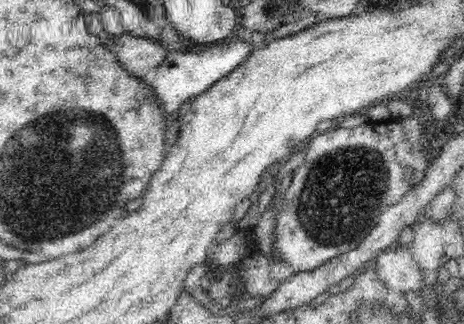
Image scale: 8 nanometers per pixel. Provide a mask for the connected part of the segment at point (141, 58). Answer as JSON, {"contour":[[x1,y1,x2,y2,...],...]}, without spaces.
{"contour":[[123,32,115,38,113,46,118,64,135,78,145,81,145,74,158,67,168,53,169,48,146,36,131,36]]}

